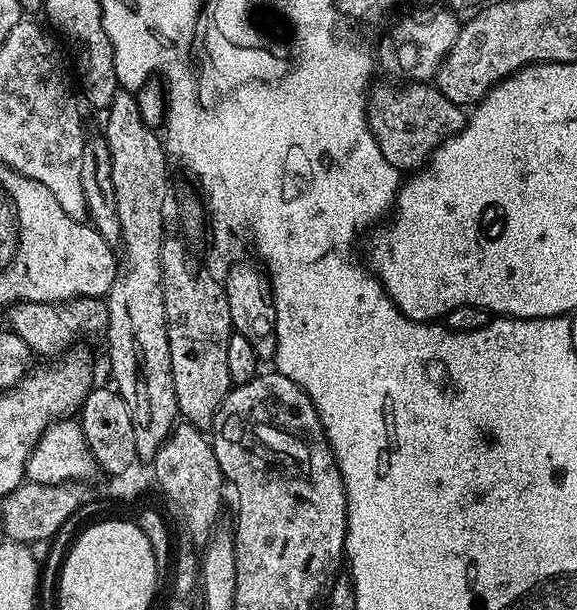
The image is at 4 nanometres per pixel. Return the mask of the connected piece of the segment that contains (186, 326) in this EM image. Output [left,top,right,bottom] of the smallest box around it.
[162,238,232,429]

